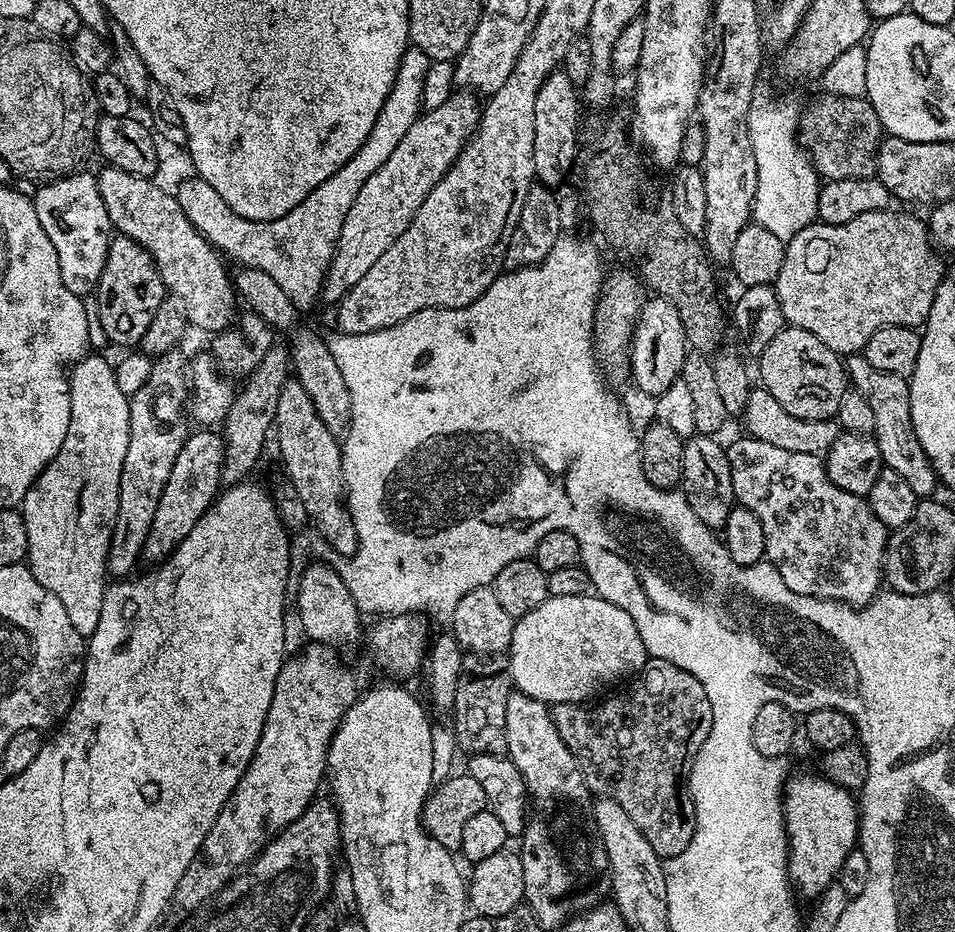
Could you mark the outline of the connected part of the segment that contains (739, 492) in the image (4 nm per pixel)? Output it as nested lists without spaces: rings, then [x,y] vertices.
[[[743,439],[734,441],[732,445],[729,443],[726,448],[736,504],[750,510],[750,514],[762,522],[762,534],[766,538],[764,554],[768,563],[782,574],[782,582],[786,582],[794,594],[817,596],[820,600],[834,600],[853,606],[872,603],[882,588],[884,551],[890,532],[872,513],[867,499],[834,486],[820,456],[782,450],[782,446],[770,446],[761,440]]]

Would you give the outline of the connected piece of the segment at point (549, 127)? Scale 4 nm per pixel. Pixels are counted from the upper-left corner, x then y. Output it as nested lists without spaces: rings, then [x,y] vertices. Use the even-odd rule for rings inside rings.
[[[562,70],[552,72],[550,78],[546,78],[546,82],[542,84],[542,90],[538,90],[538,99],[534,102],[534,170],[536,171],[535,179],[545,186],[557,186],[556,184],[562,183],[571,174],[572,167],[575,164],[577,167],[578,148],[576,152],[576,135],[580,132],[580,108],[582,109],[582,100],[578,95],[578,86],[574,82],[570,82],[570,78]]]

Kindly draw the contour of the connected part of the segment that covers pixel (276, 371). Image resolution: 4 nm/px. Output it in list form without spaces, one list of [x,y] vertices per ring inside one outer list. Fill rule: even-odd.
[[[280,342],[273,343],[272,349],[266,354],[266,358],[262,358],[262,362],[258,362],[258,366],[254,366],[254,370],[243,381],[244,389],[241,387],[236,394],[236,400],[230,406],[227,416],[222,421],[222,435],[224,437],[224,470],[222,480],[225,485],[241,483],[245,479],[244,476],[256,463],[260,460],[260,455],[264,452],[264,443],[269,443],[270,433],[274,428],[276,411],[278,410],[278,394],[281,393],[282,386],[285,381],[290,378],[290,352],[287,347],[284,348]]]

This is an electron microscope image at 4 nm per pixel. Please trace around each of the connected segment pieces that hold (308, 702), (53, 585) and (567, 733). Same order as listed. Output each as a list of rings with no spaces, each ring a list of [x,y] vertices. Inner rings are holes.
[[[314,642],[307,645],[305,652],[296,657],[285,659],[282,670],[278,674],[278,682],[274,682],[274,698],[270,698],[270,710],[266,714],[266,722],[262,726],[262,734],[258,738],[258,746],[250,758],[250,766],[246,766],[246,774],[238,782],[226,806],[218,814],[214,826],[210,826],[210,834],[202,842],[200,851],[186,866],[186,874],[176,887],[175,903],[181,904],[187,910],[201,907],[202,902],[208,902],[216,893],[237,875],[245,866],[252,863],[264,845],[270,843],[279,832],[290,822],[298,819],[317,799],[316,791],[326,776],[328,766],[328,747],[340,720],[348,713],[349,708],[356,703],[356,678],[348,674],[335,660],[327,645]]]
[[[89,354],[71,365],[68,372],[70,430],[66,430],[66,442],[62,442],[62,450],[58,450],[34,486],[30,486],[22,505],[28,569],[58,602],[62,602],[74,630],[85,638],[98,630],[98,618],[102,618],[102,602],[106,595],[104,576],[109,575],[108,543],[118,514],[122,462],[126,462],[126,446],[130,442],[130,396],[118,390],[113,361],[100,356],[103,355]]]
[[[652,660],[645,664],[629,684],[632,685],[625,692],[596,702],[601,704],[551,705],[554,726],[558,726],[562,742],[566,742],[570,754],[574,754],[589,792],[618,802],[618,806],[630,814],[634,826],[642,830],[646,842],[654,846],[656,853],[661,858],[671,858],[682,854],[682,850],[690,846],[690,838],[695,830],[695,806],[688,789],[688,776],[699,748],[710,733],[710,698],[706,698],[706,690],[702,690],[702,682],[698,682],[698,678],[686,674],[668,660]]]

